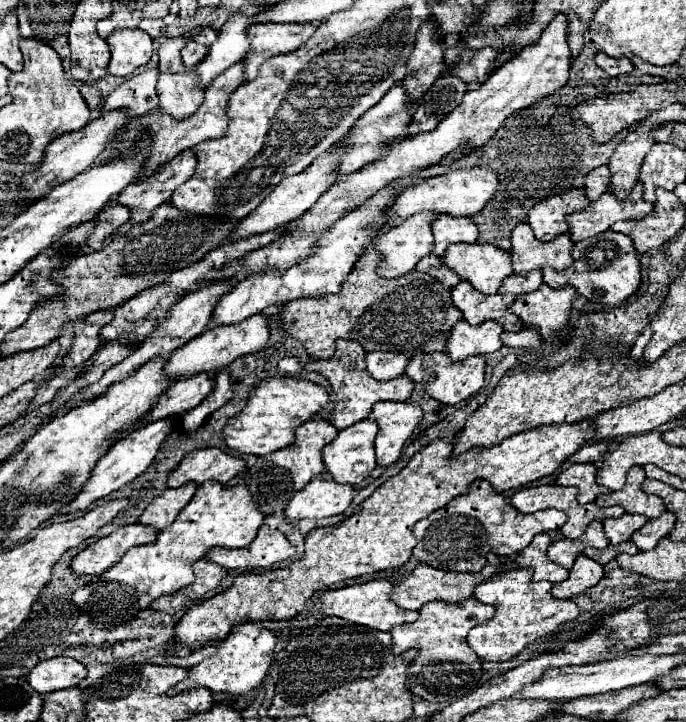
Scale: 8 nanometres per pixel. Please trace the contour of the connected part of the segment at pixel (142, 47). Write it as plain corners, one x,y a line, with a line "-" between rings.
116,29
106,41
112,53
108,73
118,77
126,77
146,65
154,51
152,37
142,29

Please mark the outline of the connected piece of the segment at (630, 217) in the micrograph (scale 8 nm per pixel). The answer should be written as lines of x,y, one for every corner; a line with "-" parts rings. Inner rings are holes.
638,183
626,199
614,197
614,193
606,191
598,201
592,201
584,211
572,213
568,217
570,237
572,241
582,241
596,237
610,229
616,221
636,221
640,217
648,217
652,213
652,203
642,199
644,183

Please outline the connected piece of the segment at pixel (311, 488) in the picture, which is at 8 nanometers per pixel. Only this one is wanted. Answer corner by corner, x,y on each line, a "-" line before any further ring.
328,473
312,479
288,501
284,515
288,519
322,519
344,513
354,497
352,485
340,485

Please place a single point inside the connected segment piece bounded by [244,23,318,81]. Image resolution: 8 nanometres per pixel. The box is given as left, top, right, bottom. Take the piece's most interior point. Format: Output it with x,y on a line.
268,39

